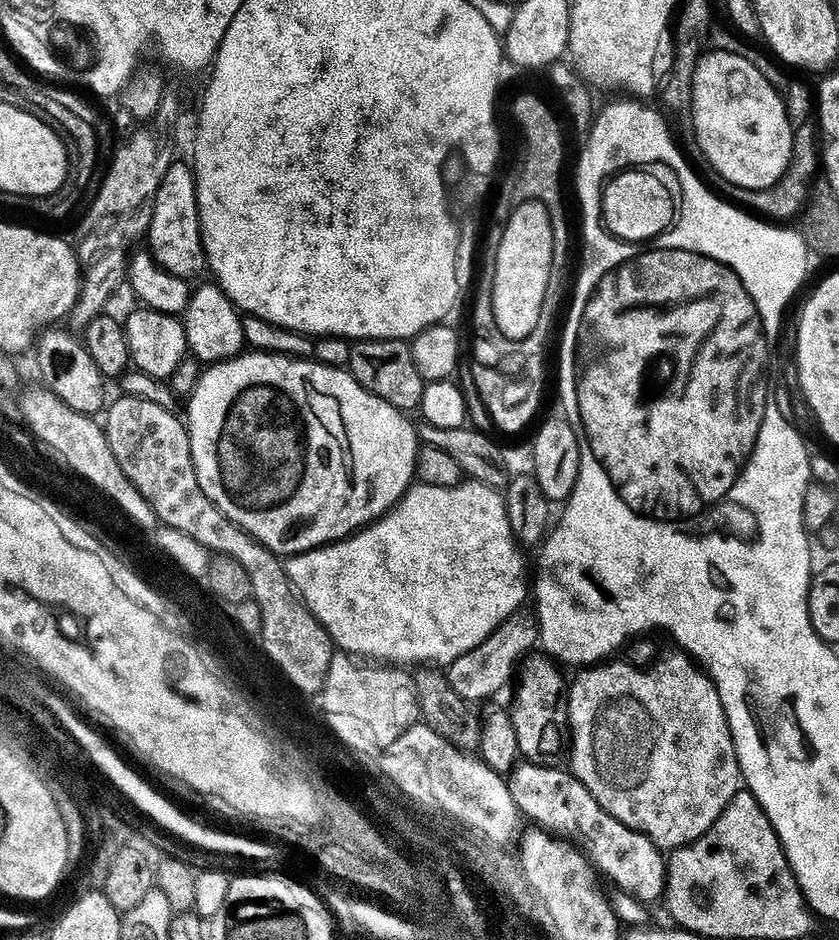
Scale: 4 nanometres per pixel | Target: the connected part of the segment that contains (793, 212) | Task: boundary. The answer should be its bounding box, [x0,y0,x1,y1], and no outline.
[698,138,818,222]

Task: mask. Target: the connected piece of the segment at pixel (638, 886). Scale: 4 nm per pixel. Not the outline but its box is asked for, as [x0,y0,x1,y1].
[510,762,669,904]

